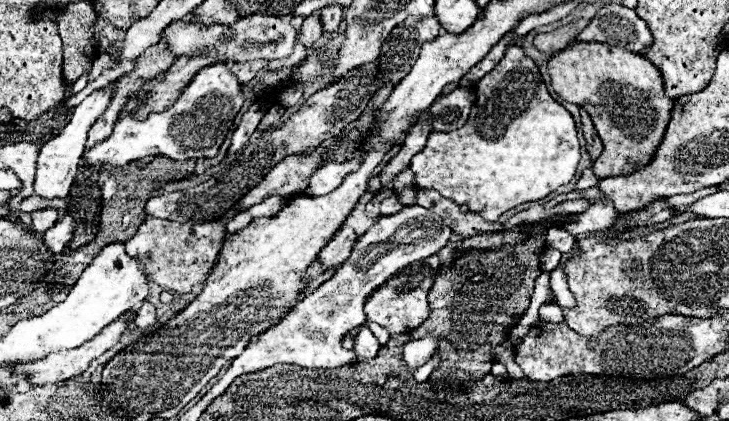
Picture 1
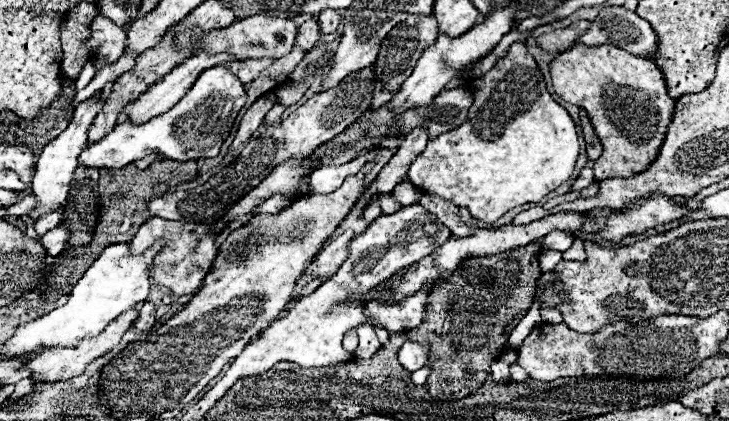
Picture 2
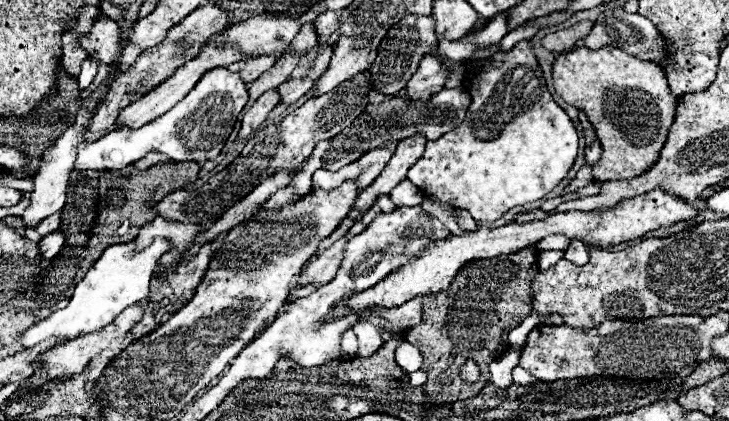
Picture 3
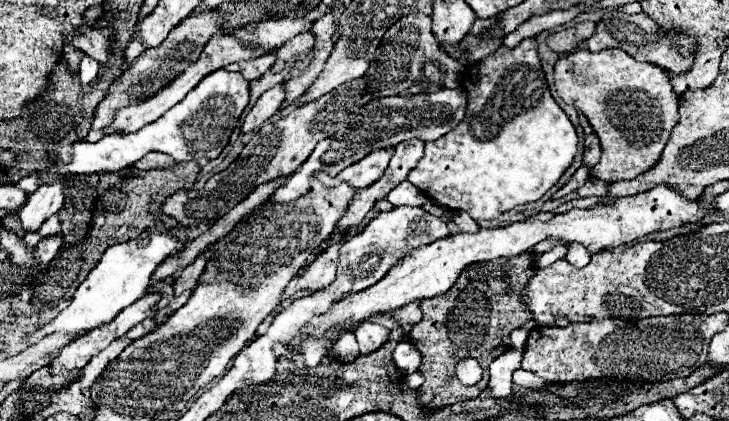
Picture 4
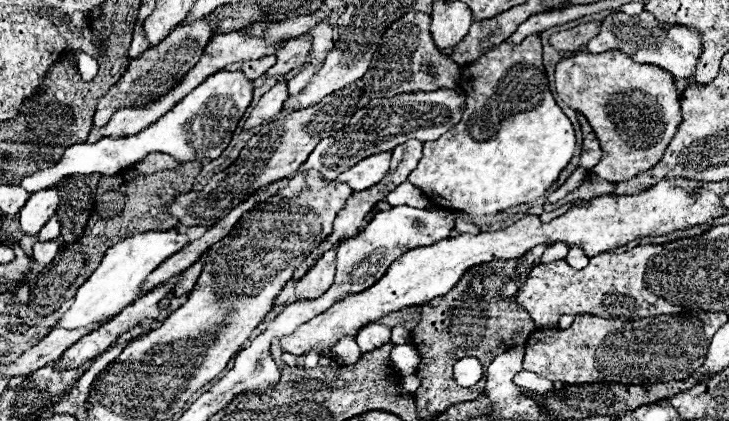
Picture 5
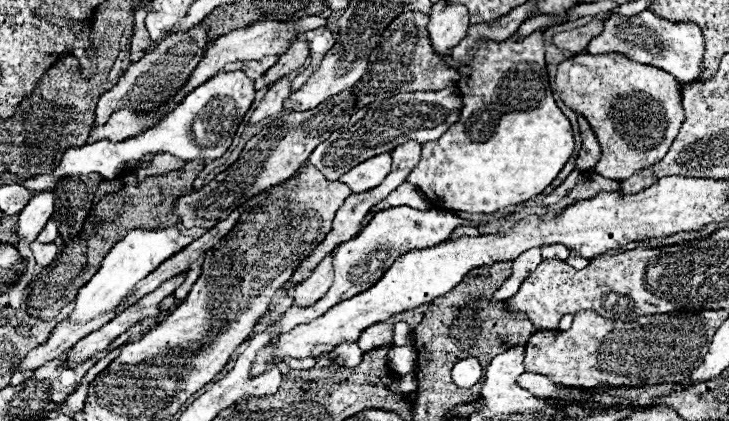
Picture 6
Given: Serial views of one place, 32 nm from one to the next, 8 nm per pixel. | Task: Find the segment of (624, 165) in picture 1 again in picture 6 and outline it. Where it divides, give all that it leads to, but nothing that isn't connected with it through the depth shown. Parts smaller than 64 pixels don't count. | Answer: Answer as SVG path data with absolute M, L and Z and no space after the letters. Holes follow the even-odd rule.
M578 54L564 60L558 64L556 90L564 104L586 116L594 128L602 146L602 158L594 172L604 178L622 182L636 170L662 160L684 122L678 80L656 66L638 64L620 54Z

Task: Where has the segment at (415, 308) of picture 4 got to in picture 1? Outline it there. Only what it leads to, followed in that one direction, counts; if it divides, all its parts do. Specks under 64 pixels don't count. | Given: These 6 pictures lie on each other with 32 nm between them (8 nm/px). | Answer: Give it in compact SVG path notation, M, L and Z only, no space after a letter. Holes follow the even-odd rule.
M406 268L400 274L394 274L392 278L388 278L382 286L378 286L372 292L374 296L370 296L366 300L366 304L364 304L364 314L366 314L368 322L376 322L376 324L384 326L390 334L404 334L404 332L410 332L410 330L418 328L428 318L426 296L428 296L428 290L432 288L432 282L434 282L430 276L426 276L422 280L422 284L416 290L412 290L412 292L400 292L398 290L404 282L408 282L408 276L416 274L416 272L418 272L418 268Z

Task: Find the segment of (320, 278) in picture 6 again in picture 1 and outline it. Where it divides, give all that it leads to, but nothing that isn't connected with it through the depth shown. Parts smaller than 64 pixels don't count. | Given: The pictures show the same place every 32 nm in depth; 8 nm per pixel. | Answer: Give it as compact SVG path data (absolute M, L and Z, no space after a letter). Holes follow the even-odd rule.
M344 226L344 228L340 230L340 234L334 236L334 238L322 248L322 252L318 254L316 266L312 266L312 270L316 268L316 272L324 274L324 272L328 272L330 268L338 268L338 266L346 260L346 256L350 256L350 248L352 248L352 244L354 244L356 238L358 238L358 236L354 234L354 230L348 228L348 226Z

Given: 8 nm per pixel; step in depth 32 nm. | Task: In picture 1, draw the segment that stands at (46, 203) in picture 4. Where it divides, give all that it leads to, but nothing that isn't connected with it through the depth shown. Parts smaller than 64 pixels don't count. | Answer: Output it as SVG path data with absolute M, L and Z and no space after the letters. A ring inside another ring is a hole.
M114 84L110 88L100 88L100 90L92 92L82 104L78 104L74 108L72 118L66 124L66 128L42 146L40 156L38 156L38 170L36 170L36 178L34 178L34 194L36 196L40 196L44 200L56 200L56 198L66 198L68 196L70 186L72 186L74 176L76 176L76 170L78 170L80 156L82 156L84 146L86 146L88 130L96 122L96 118L106 110L106 106L110 104L112 92L114 92Z

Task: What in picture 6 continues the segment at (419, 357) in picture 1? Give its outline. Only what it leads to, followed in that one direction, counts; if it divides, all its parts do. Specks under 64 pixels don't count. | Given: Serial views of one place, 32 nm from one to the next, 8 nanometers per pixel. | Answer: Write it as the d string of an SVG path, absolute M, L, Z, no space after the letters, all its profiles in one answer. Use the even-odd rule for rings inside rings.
M408 346L390 350L386 358L390 362L390 368L398 374L412 374L414 368L416 368L416 352Z

